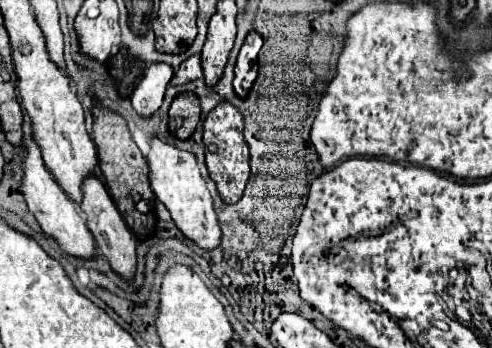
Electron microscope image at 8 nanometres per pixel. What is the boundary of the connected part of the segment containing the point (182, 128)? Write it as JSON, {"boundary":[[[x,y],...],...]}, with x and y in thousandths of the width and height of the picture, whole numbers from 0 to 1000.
{"boundary":[[[364,267],[343,307],[343,371],[364,399],[380,399],[392,388],[400,353],[409,342],[409,307],[396,267]]]}

